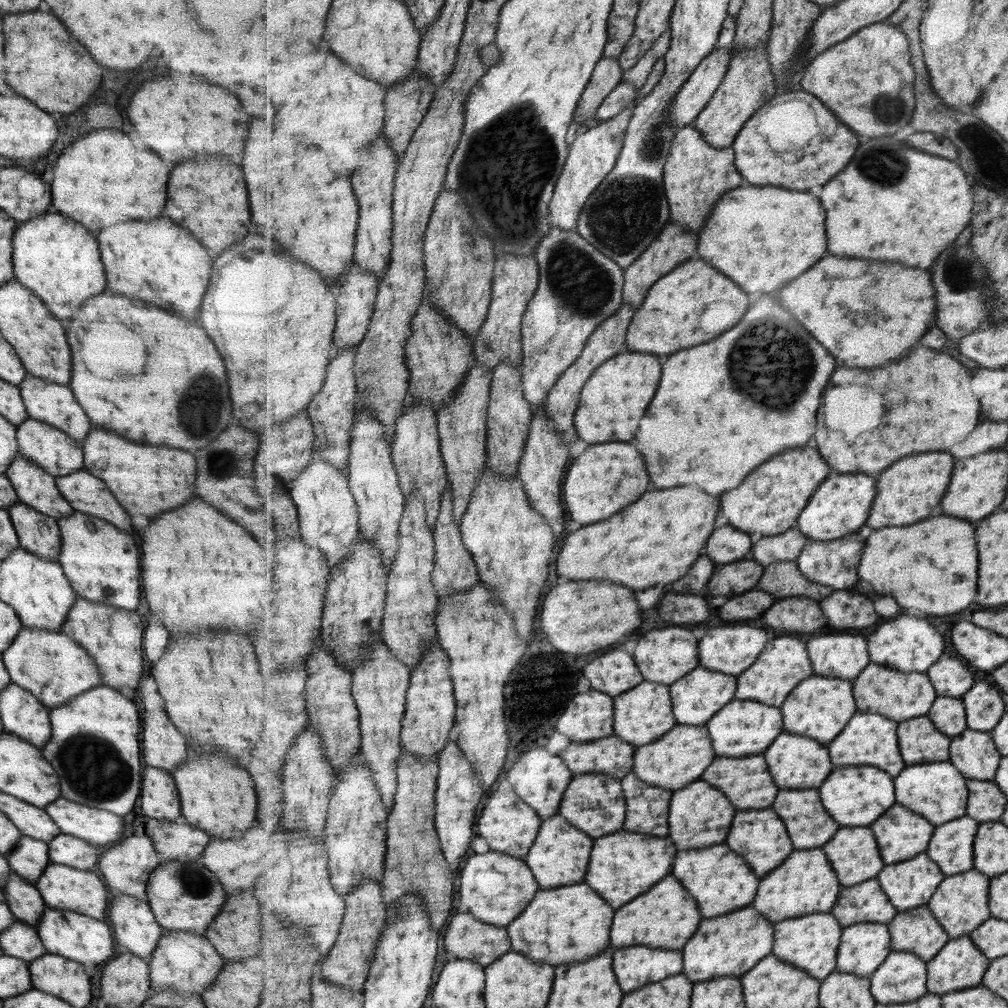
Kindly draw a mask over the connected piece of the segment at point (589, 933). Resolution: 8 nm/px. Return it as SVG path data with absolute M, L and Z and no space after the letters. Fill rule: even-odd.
M587 884L563 886L557 890L541 890L541 894L529 904L529 910L521 914L515 922L509 924L509 936L512 940L512 951L523 952L525 956L541 964L552 964L557 967L570 962L585 962L607 951L612 944L611 926L613 926L615 910Z

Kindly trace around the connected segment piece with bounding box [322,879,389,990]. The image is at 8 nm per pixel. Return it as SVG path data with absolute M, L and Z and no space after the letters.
M371 879L361 881L359 887L346 897L346 918L342 922L336 945L329 958L324 960L322 977L341 988L364 990L377 948L380 946L380 938L389 925L387 920L388 907L384 901L382 886Z

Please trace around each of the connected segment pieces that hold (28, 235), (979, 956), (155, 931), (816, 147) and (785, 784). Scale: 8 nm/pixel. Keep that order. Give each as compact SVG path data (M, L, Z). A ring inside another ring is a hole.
M48 212L17 225L12 236L14 281L30 290L57 320L71 320L79 306L105 288L105 272L93 236L71 218Z
M970 935L951 938L940 952L928 964L928 989L933 994L946 995L981 985L992 964Z
M114 893L107 913L117 944L125 946L125 950L133 956L148 962L163 929L157 924L146 901Z
M796 87L792 90L781 91L780 94L765 106L761 107L746 123L744 129L737 135L736 141L731 147L736 150L736 165L742 175L751 182L751 184L773 184L773 186L783 186L791 190L811 190L815 186L827 184L831 178L835 178L855 156L859 148L859 136L851 132L817 96L803 92L803 89ZM781 100L805 100L811 104L819 116L821 124L821 134L811 140L809 146L797 152L773 152L769 142L763 138L762 134L757 132L760 123L760 116L767 112Z
M781 733L777 742L773 742L773 746L769 746L769 750L765 752L765 758L769 762L769 770L777 786L781 788L819 788L833 770L829 750L817 740L797 734L793 736L791 733Z

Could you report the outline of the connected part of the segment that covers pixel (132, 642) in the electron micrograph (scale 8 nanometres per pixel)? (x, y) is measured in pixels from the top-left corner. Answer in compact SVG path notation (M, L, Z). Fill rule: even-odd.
M81 598L74 602L59 630L65 636L73 638L93 658L101 676L101 684L109 688L137 688L144 668L141 618L135 611L125 611L111 605L105 606L88 600L85 602Z

